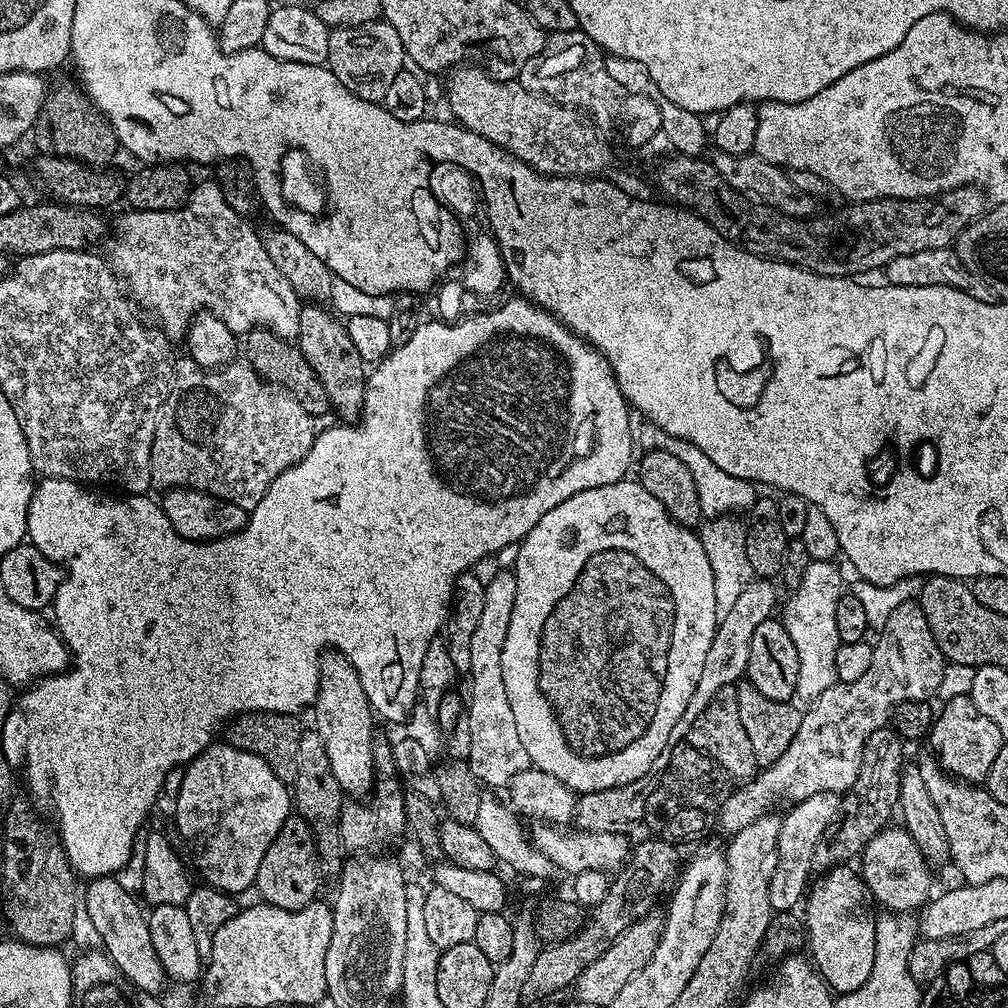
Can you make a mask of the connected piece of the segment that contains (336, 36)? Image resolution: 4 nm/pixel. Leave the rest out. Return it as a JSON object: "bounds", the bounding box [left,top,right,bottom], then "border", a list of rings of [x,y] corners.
{"bounds":[326,18,406,104],"border":[[[383,18],[366,22],[362,26],[333,28],[329,34],[329,54],[326,66],[334,74],[334,78],[338,78],[338,82],[342,82],[346,90],[350,90],[350,94],[371,104],[380,104],[386,98],[386,90],[393,84],[395,76],[406,68],[402,38],[398,38],[398,30],[394,30],[394,26],[390,26]]]}

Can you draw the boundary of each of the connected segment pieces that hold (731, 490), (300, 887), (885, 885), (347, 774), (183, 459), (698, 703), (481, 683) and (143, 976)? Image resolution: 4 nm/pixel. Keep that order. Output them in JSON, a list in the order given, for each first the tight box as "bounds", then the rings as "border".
[{"bounds":[638,423,758,518],"border":[[[645,423],[643,427],[644,429],[638,432],[639,447],[641,444],[641,449],[644,450],[666,450],[666,454],[674,454],[674,458],[679,458],[686,465],[686,470],[690,470],[690,478],[694,478],[700,510],[705,517],[715,518],[743,513],[758,499],[758,488],[753,481],[726,474],[722,466],[714,466],[714,462],[710,462],[710,458],[706,458],[706,454],[702,454],[702,450],[698,450],[698,446],[694,446],[689,440],[674,438],[656,424]]]},{"bounds":[255,814,322,910],"border":[[[293,814],[286,822],[282,822],[282,830],[278,830],[270,850],[266,850],[266,858],[262,858],[262,866],[258,866],[255,882],[258,894],[262,894],[264,903],[275,908],[302,910],[317,899],[320,867],[322,861],[316,853],[316,843],[310,826],[301,816]]]},{"bounds":[858,827,934,914],"border":[[[884,827],[866,845],[858,860],[858,872],[877,905],[880,903],[884,910],[892,914],[908,914],[913,911],[911,908],[919,909],[929,899],[928,891],[932,888],[932,880],[934,884],[934,872],[908,829],[892,827]]]},{"bounds":[314,650,375,798],"border":[[[335,650],[321,652],[319,658],[318,686],[316,687],[316,724],[314,730],[318,738],[322,738],[322,746],[326,746],[326,758],[330,758],[330,770],[334,770],[334,778],[338,778],[338,786],[349,797],[364,798],[371,793],[375,772],[372,769],[372,720],[374,713],[370,702],[366,698],[366,690],[362,690],[362,678],[358,678],[358,670],[349,662],[347,656],[343,656]]]},{"bounds":[152,358,318,510],"border":[[[191,358],[183,359],[175,361],[174,375],[170,381],[168,395],[165,396],[164,404],[156,415],[154,442],[152,443],[152,483],[157,489],[160,487],[160,490],[196,488],[202,493],[218,497],[219,500],[234,502],[234,506],[250,510],[254,506],[258,506],[258,502],[262,502],[266,490],[270,490],[270,486],[274,482],[274,478],[278,478],[278,474],[282,474],[287,468],[294,466],[302,458],[306,458],[310,446],[316,441],[318,435],[317,421],[310,414],[306,414],[306,410],[302,410],[302,406],[298,406],[298,400],[286,389],[272,384],[269,380],[263,380],[247,362],[229,362],[222,368],[203,368]]]},{"bounds":[672,578,778,742],"border":[[[754,578],[738,597],[732,612],[717,623],[714,642],[710,642],[710,654],[706,654],[706,662],[702,666],[698,686],[694,686],[694,694],[690,694],[690,703],[686,706],[686,710],[682,710],[682,718],[672,731],[673,741],[680,742],[687,737],[694,718],[698,718],[698,714],[702,714],[702,710],[710,706],[714,694],[718,694],[724,688],[733,687],[747,673],[750,639],[754,636],[754,630],[762,622],[771,619],[775,613],[773,610],[778,594],[772,583],[774,582],[766,578]]]},{"bounds":[466,571,530,789],"border":[[[515,571],[487,577],[484,589],[486,599],[482,615],[470,638],[472,685],[466,691],[466,759],[481,785],[503,789],[514,774],[530,767],[526,749],[518,739],[518,725],[514,723],[514,710],[510,710],[510,698],[506,698],[506,682],[502,682],[502,646],[506,642],[506,630],[510,630],[510,614],[514,614],[514,594],[518,594]]]},{"bounds":[82,876,167,995],"border":[[[99,876],[91,879],[82,901],[90,917],[90,921],[99,934],[103,951],[108,953],[115,965],[129,983],[140,992],[147,995],[157,995],[167,976],[162,970],[162,964],[154,951],[154,944],[150,939],[147,913],[142,910],[137,900],[117,881],[117,877]]]}]

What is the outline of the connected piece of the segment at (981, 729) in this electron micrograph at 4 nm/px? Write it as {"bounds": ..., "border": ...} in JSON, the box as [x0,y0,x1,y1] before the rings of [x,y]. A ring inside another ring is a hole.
{"bounds":[930,695,1006,785],"border":[[[971,695],[945,700],[942,707],[944,709],[935,713],[930,731],[932,748],[937,752],[935,755],[940,767],[957,780],[983,785],[990,774],[994,757],[1006,742],[1002,738],[1002,730],[998,730],[998,726],[994,726],[994,722],[990,722],[990,718],[986,718],[986,714],[978,710],[978,706],[974,706]]]}

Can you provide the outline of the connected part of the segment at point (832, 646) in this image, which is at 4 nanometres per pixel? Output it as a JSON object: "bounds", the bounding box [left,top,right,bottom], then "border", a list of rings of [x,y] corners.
{"bounds":[782,560,845,698],"border":[[[813,560],[802,575],[802,582],[791,589],[788,605],[784,608],[782,622],[798,650],[798,686],[796,696],[814,698],[822,690],[832,687],[836,679],[836,651],[841,642],[838,626],[834,626],[834,610],[838,610],[838,598],[845,587],[837,565],[831,560]]]}

